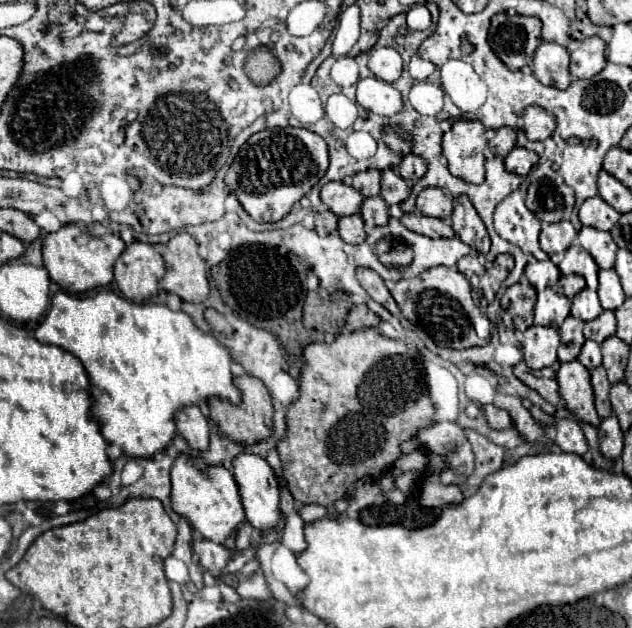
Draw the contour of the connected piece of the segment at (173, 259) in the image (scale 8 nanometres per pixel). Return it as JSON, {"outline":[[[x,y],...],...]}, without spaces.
{"outline":[[[181,232],[165,244],[163,260],[167,274],[159,286],[167,292],[177,294],[187,302],[205,302],[209,296],[207,264],[197,254],[197,242],[191,234]]]}

